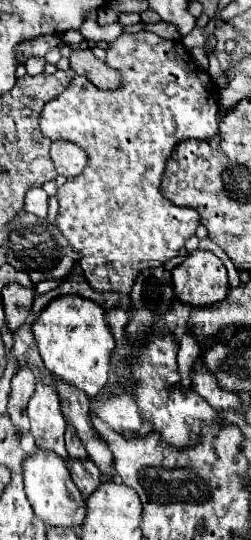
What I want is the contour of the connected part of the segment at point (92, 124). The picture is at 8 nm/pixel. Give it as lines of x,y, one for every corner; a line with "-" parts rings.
151,31
119,35
109,43
105,63
121,75
121,85
117,89
105,91
87,81
87,77
75,75
67,89
43,107
39,125
41,133
51,141
65,139
87,153
83,173
67,179
65,185
59,187
57,227
77,253
89,255
81,259
81,269
93,289
131,293
137,273
147,267
163,265
165,259
175,257
185,241
195,235
199,225
197,211
173,205
161,195
159,183
165,163
177,143
185,139
211,139
217,133
219,87
195,65
181,41
163,39

